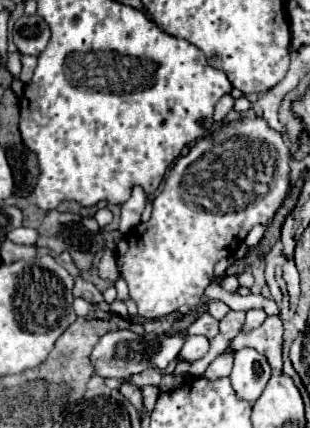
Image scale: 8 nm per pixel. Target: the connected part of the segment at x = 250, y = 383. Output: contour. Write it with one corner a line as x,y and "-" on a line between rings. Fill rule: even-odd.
250,347
234,353
234,367
230,373
230,381
240,399
254,403
264,391
268,379
270,379
270,365
264,355
260,355
256,349

